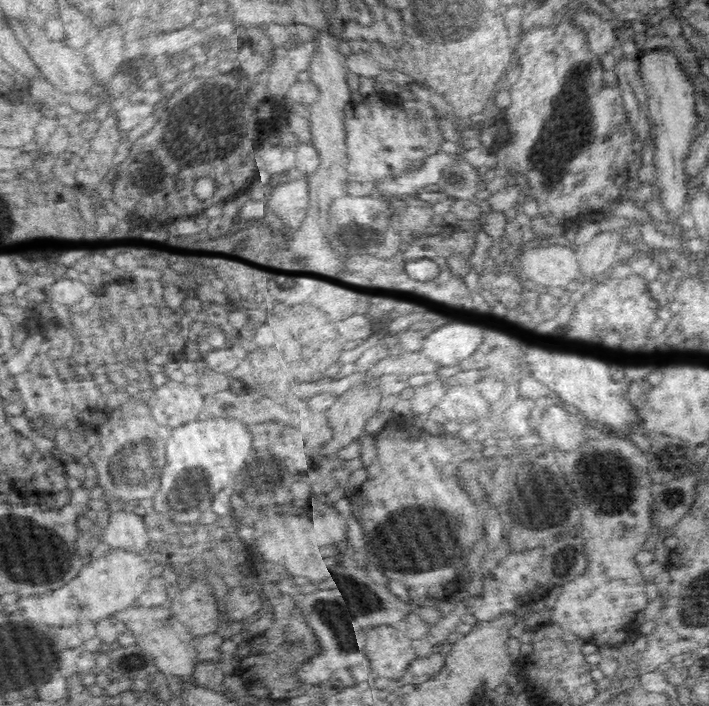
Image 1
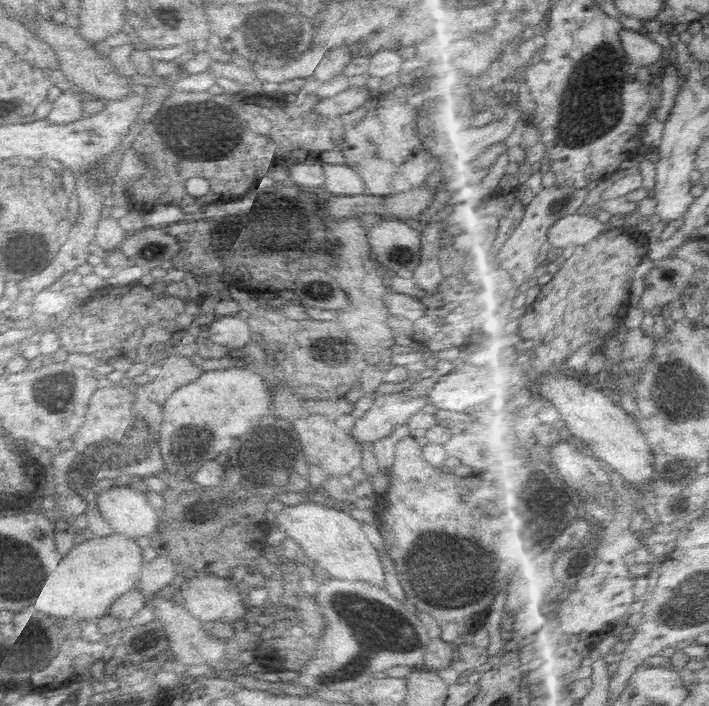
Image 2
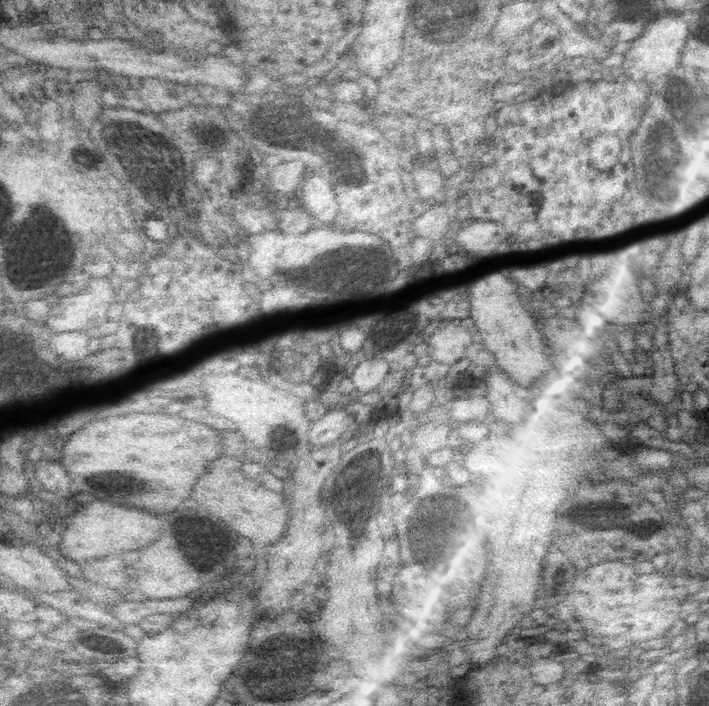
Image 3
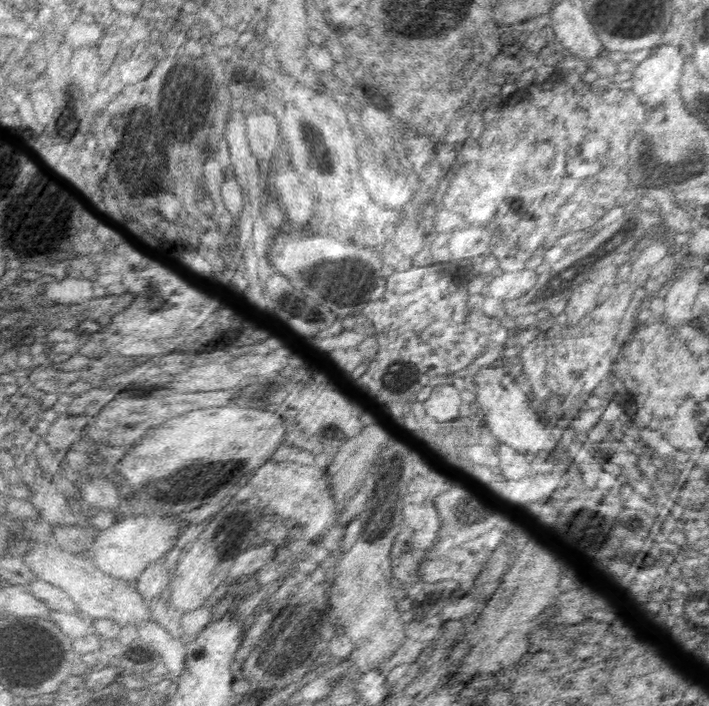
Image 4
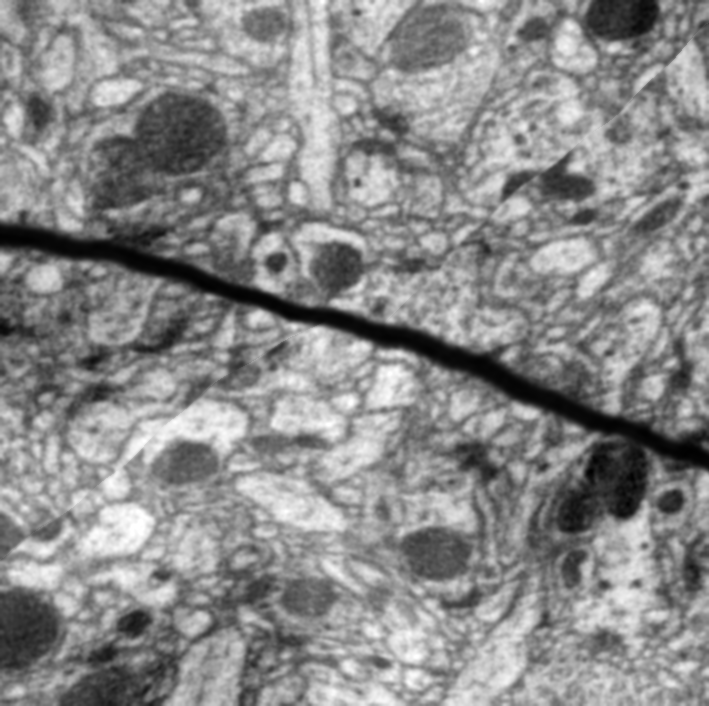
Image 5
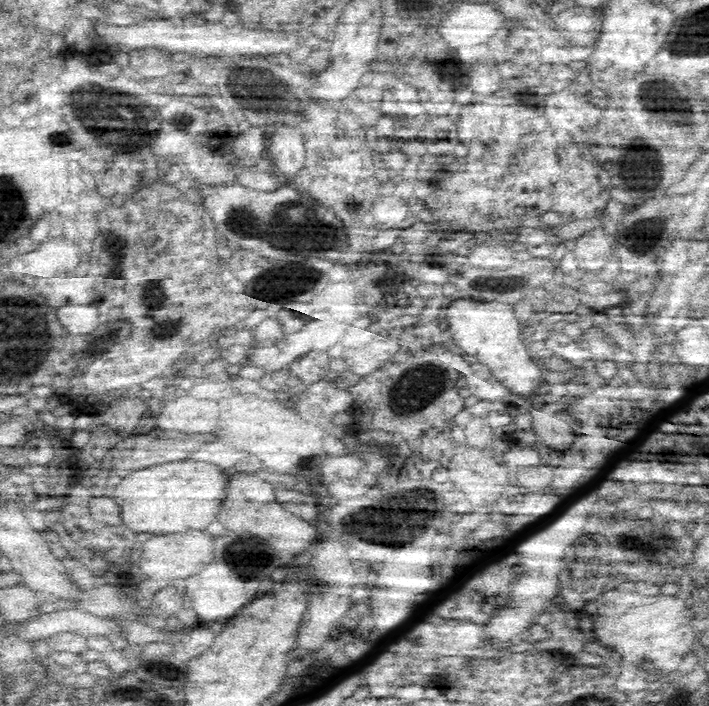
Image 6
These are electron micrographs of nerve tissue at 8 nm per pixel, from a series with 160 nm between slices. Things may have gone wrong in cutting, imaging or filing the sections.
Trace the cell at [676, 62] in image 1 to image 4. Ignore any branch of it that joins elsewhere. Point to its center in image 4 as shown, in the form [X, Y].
[655, 79]

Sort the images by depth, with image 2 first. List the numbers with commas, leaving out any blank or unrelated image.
2, 1, 5, 4, 3, 6

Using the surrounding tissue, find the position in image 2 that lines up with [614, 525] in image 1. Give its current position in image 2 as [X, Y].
[612, 534]

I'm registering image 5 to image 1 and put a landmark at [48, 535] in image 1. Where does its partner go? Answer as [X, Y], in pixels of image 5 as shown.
[15, 517]

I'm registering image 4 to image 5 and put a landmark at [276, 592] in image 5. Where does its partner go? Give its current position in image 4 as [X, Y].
[260, 634]

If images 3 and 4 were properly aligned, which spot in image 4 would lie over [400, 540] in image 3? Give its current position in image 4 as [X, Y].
[426, 523]

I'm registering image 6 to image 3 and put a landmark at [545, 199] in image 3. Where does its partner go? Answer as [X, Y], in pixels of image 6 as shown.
[517, 186]

